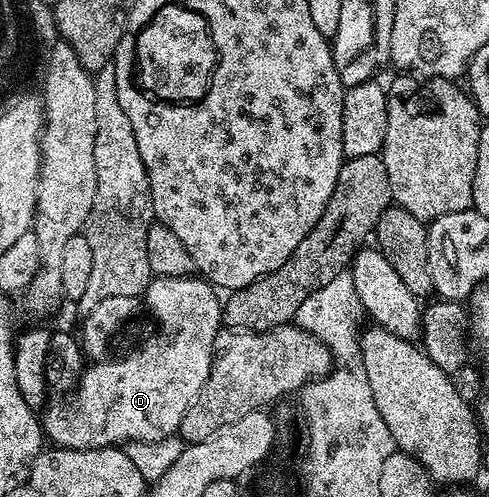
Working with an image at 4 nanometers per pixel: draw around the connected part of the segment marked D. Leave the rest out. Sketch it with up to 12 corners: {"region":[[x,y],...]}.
{"region":[[155,277],[159,332],[41,415],[55,447],[178,432],[224,326],[202,277]]}

